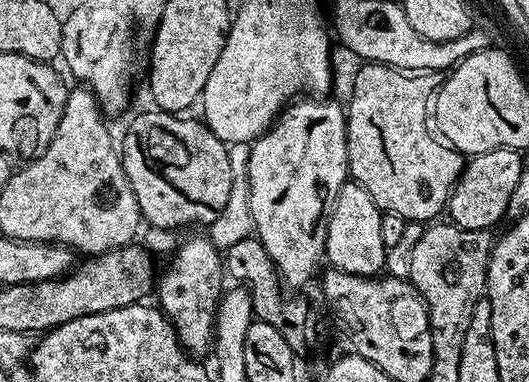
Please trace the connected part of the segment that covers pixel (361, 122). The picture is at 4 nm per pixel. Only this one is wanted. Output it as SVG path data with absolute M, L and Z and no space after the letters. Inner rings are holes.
M363 62L351 84L351 101L346 101L347 113L347 170L350 179L360 184L383 212L401 214L408 222L431 222L439 211L448 207L451 192L463 173L465 157L460 149L439 139L435 143L435 158L417 156L417 142L411 138L411 116L422 117L423 102L415 98L414 75L387 64Z

